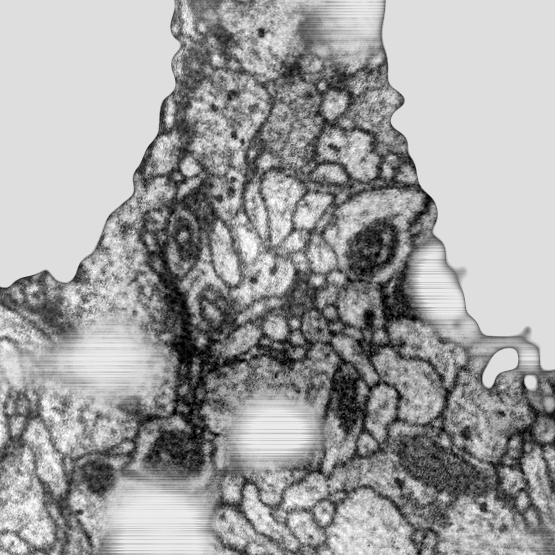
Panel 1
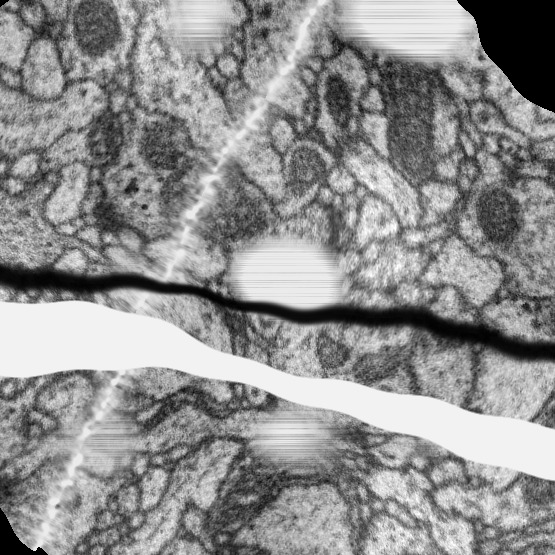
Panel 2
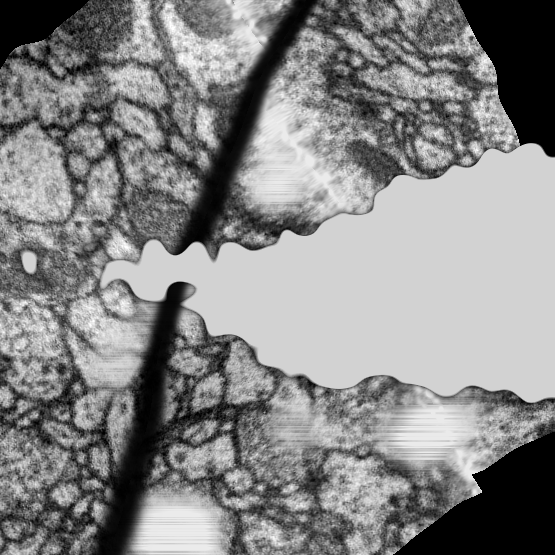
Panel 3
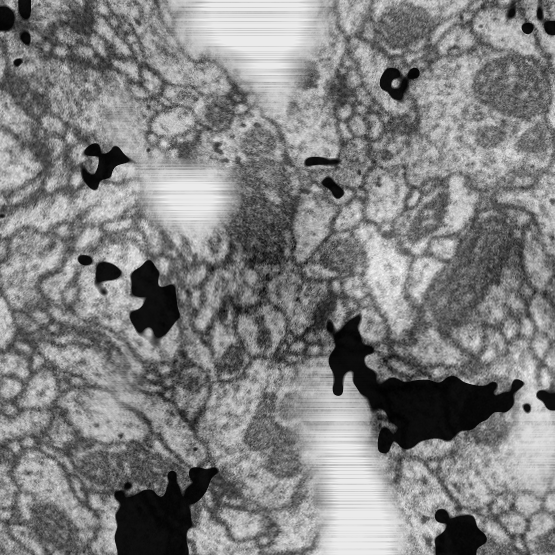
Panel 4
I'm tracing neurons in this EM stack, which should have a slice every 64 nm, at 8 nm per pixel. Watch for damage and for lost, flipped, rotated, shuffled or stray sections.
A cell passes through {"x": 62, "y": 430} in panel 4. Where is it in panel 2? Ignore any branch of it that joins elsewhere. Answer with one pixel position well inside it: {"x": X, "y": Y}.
{"x": 195, "y": 521}

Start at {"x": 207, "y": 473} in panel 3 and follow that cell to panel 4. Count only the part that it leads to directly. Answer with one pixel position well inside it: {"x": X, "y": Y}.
{"x": 387, "y": 192}

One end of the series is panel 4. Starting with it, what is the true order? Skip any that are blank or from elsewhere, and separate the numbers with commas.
4, 2, 1, 3

